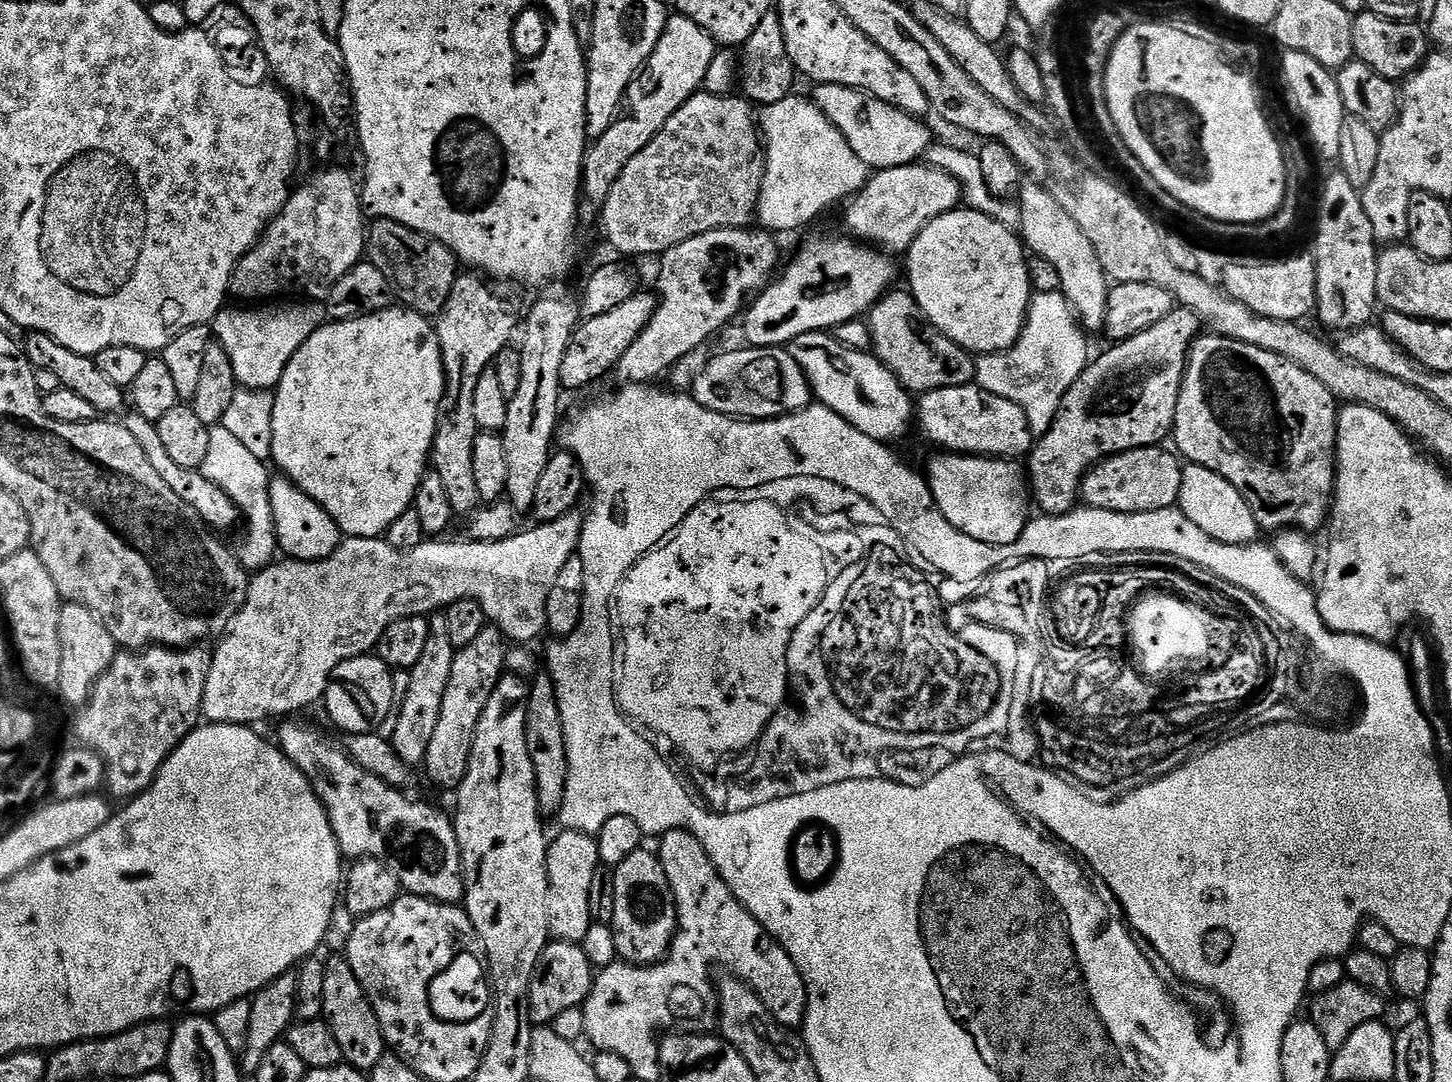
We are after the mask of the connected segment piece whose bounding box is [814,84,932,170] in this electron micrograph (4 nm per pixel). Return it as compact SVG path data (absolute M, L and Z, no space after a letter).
M837 84L815 85L814 102L830 118L834 126L850 142L850 150L862 158L869 170L897 168L907 164L915 164L921 159L924 151L929 151L928 143L932 140L932 132L924 125L923 119L898 110L898 106L890 106L890 102L882 102L868 92L860 92L856 88L847 88Z

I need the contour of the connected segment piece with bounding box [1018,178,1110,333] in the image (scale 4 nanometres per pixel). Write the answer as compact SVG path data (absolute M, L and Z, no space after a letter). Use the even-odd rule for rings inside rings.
M1028 178L1021 183L1018 207L1018 235L1025 249L1033 256L1048 259L1058 269L1058 275L1062 277L1060 292L1063 299L1071 304L1075 319L1089 333L1099 333L1104 326L1110 281L1104 273L1102 262L1098 262L1098 254L1094 254L1094 246L1090 246L1090 240L1086 238L1086 234L1082 234L1078 222L1074 222L1074 218L1066 214L1052 191L1040 181Z

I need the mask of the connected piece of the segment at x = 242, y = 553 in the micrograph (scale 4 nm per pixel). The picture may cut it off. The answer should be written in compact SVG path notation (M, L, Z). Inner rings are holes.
M212 426L209 427L208 433L210 450L206 450L206 462L202 471L214 486L221 488L238 506L242 529L244 528L244 537L240 540L240 548L238 547L238 559L242 567L255 574L268 567L278 556L274 510L270 510L269 465L254 458L253 453L239 439L234 438L229 430L221 426Z

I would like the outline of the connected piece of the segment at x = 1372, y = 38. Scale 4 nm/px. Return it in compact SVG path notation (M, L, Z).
M1365 10L1353 19L1352 29L1353 57L1390 81L1400 82L1411 76L1413 72L1424 67L1424 62L1430 55L1430 37L1419 23L1410 20L1387 20Z

